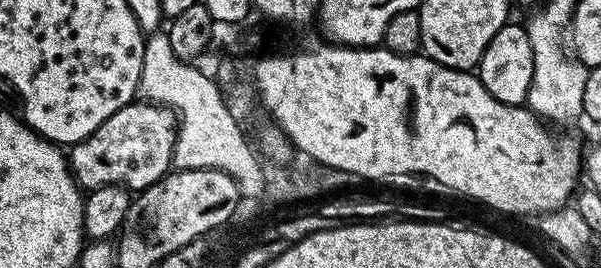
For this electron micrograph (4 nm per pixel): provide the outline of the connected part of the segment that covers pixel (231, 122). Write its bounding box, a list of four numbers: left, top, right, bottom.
[138,28,264,199]

